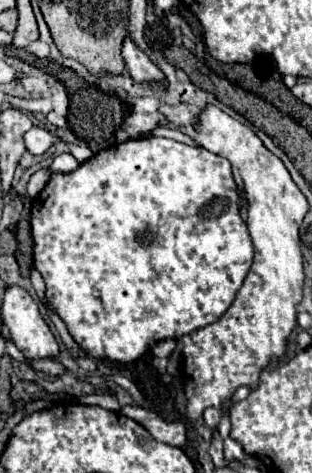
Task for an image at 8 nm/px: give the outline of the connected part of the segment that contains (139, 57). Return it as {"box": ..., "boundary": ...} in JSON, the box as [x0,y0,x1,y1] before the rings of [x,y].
{"box":[122,35,166,83],"boundary":[[[126,35],[124,39],[124,47],[122,47],[122,57],[126,61],[128,73],[134,81],[144,83],[144,81],[160,81],[166,83],[164,73],[158,69],[156,63],[150,61],[150,57],[134,43],[134,39],[130,35]]]}

